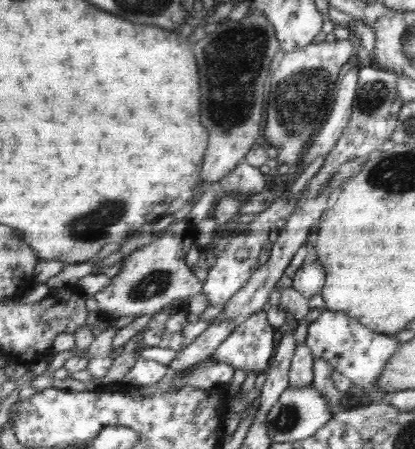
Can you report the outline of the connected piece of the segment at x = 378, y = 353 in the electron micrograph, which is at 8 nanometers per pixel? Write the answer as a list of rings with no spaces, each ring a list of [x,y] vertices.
[[[324,309],[318,319],[310,324],[305,345],[312,350],[314,357],[322,357],[335,369],[342,372],[353,381],[357,389],[366,392],[366,399],[372,403],[383,402],[387,392],[376,386],[378,377],[382,375],[386,363],[398,351],[399,341],[394,335],[382,335],[372,332],[368,327],[361,325],[356,318],[345,312],[334,312]]]

